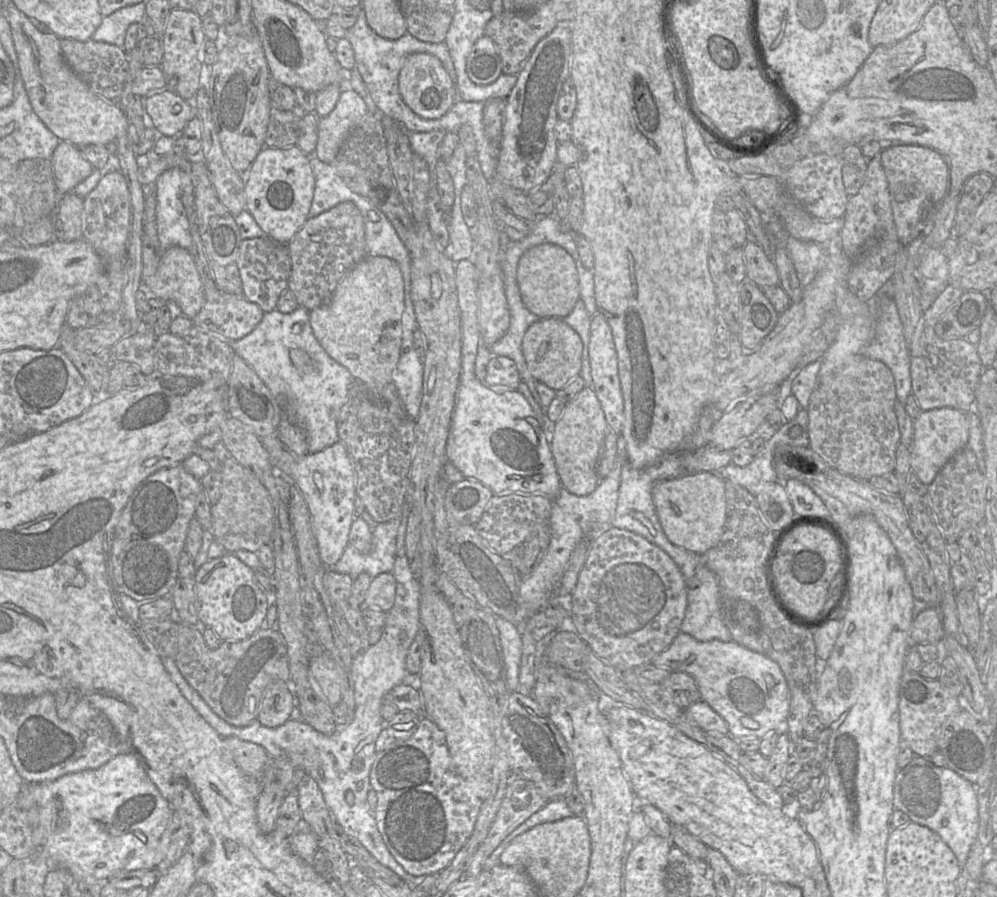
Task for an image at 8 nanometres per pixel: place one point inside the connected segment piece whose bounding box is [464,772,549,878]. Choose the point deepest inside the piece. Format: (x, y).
(523, 798)

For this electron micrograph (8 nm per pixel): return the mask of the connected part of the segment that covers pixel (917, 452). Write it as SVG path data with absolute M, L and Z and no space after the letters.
M950 407L922 411L913 419L913 440L910 446L911 472L929 486L946 462L959 450L966 447L969 438L969 423L966 413Z

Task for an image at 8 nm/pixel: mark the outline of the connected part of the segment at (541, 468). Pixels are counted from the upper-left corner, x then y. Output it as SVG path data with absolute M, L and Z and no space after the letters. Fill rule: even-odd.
M471 259L456 263L456 289L461 319L461 370L455 405L446 443L446 459L468 479L487 486L494 495L542 494L555 499L562 488L549 443L536 414L518 390L498 394L475 376L475 359L480 343L478 324L478 270Z

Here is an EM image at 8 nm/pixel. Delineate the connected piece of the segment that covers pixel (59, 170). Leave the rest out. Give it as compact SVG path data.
M60 141L50 158L54 183L62 196L87 178L93 166L85 159L80 148L67 141Z

